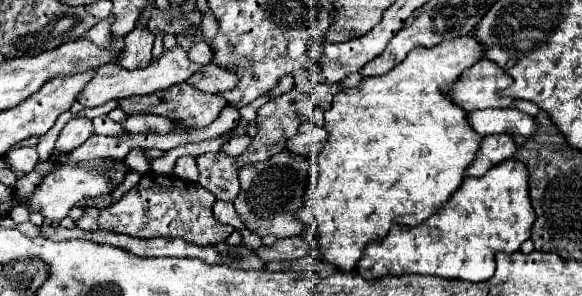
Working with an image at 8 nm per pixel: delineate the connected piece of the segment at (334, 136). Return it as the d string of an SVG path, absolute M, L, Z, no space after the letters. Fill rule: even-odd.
M475 34L443 40L433 48L417 46L387 74L369 76L357 88L347 88L333 96L331 108L325 112L329 140L317 156L315 184L309 188L303 208L297 212L309 226L305 238L309 242L319 242L321 258L325 262L351 272L367 244L379 242L389 234L389 224L417 226L445 206L459 190L467 176L467 168L477 158L483 136L473 130L467 112L449 98L447 88L477 64L485 56L485 50L487 48Z

